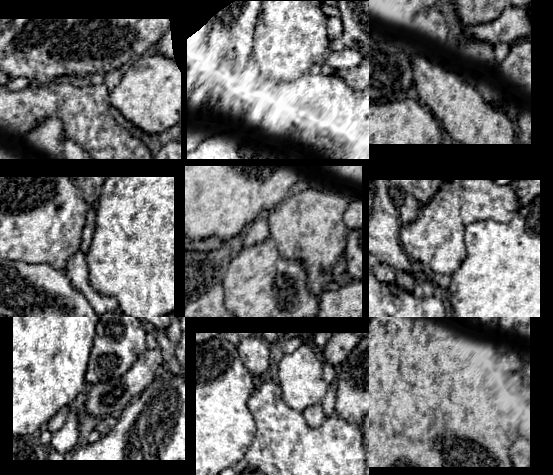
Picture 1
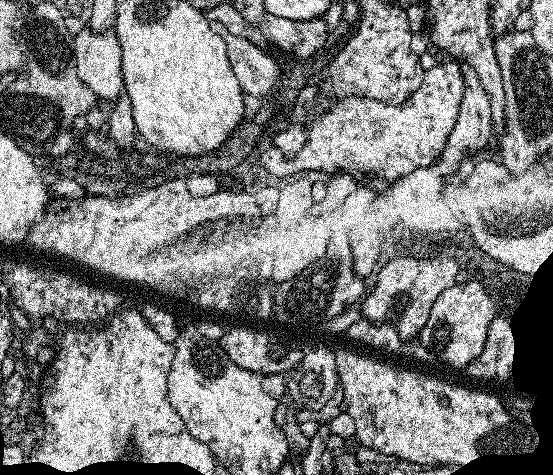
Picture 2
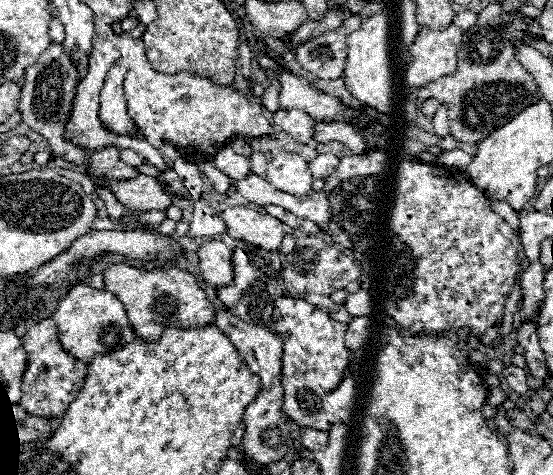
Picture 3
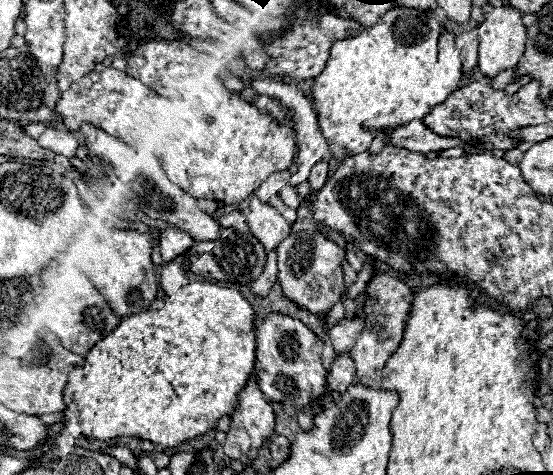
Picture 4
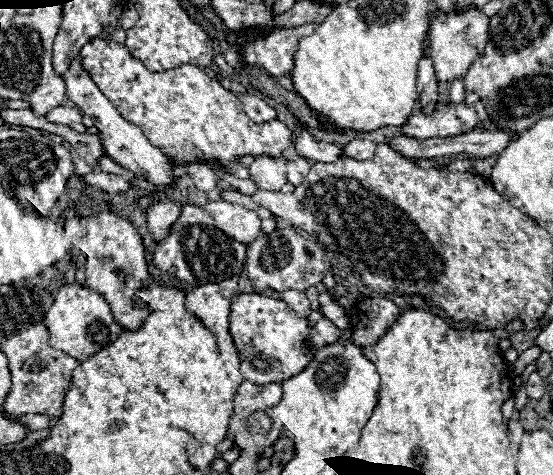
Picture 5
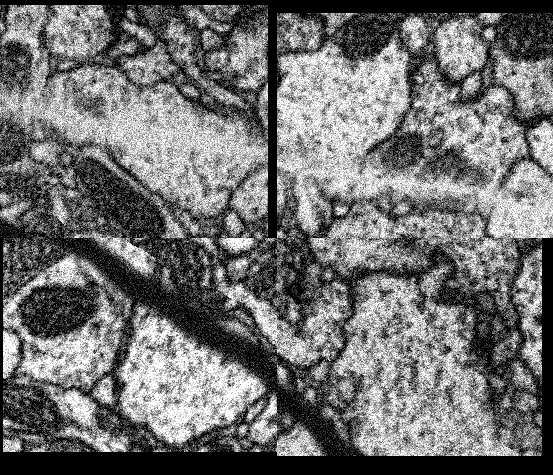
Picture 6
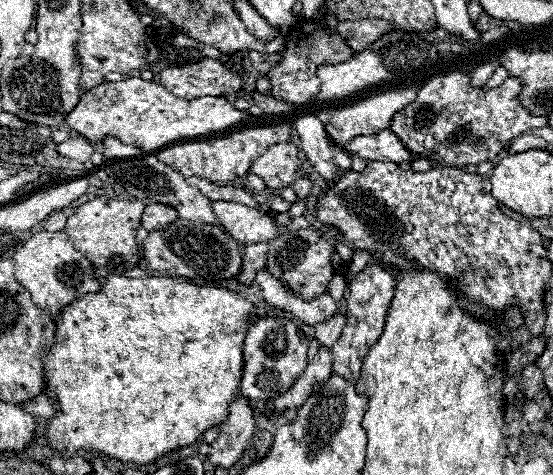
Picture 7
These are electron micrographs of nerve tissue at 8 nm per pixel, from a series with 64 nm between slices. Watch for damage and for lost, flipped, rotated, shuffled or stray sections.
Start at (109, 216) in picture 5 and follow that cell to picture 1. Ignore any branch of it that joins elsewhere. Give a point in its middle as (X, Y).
(312, 227)

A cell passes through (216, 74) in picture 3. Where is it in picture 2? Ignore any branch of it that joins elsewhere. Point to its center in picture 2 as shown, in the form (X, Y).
(377, 65)

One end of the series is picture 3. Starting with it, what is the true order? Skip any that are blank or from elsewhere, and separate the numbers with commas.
3, 2, 5, 4, 7, 6, 1

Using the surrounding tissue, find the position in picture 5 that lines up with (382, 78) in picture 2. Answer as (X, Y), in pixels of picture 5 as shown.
(163, 48)

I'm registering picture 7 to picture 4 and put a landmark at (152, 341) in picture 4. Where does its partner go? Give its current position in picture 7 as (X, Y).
(112, 337)

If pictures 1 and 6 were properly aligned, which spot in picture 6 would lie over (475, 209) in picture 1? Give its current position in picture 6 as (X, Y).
(285, 36)

